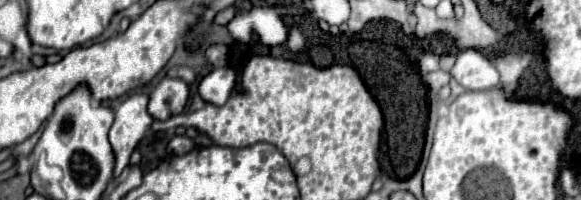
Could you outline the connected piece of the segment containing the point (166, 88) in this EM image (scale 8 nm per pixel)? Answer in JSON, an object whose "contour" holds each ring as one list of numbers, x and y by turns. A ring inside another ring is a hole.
{"contour":[[164,77,150,95,148,111,154,119,166,121,170,115,182,113,186,101,188,101,188,85,182,79]]}

